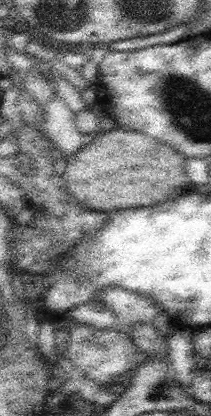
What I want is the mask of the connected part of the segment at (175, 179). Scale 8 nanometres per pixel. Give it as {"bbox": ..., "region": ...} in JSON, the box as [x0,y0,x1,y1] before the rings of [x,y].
{"bbox":[62,127,192,213],"region":[[[114,127],[101,133],[67,160],[62,174],[65,188],[91,210],[106,213],[162,203],[176,187],[184,187],[192,181],[186,173],[187,158],[170,145],[156,145],[158,143],[146,132]]]}

